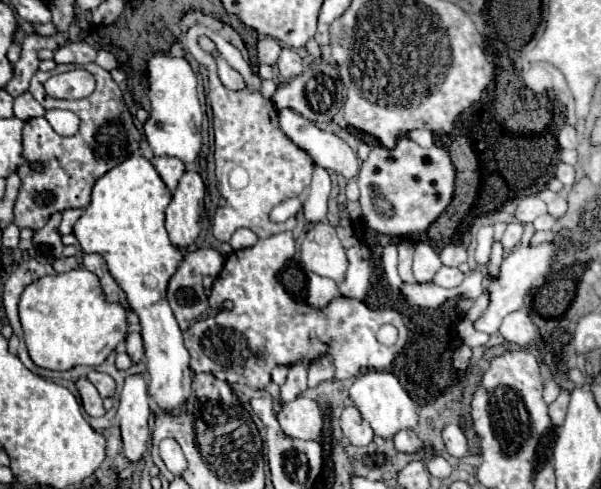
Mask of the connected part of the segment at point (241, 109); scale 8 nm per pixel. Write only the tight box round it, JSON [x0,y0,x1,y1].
[187,25,315,241]

